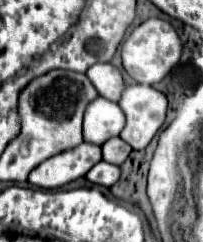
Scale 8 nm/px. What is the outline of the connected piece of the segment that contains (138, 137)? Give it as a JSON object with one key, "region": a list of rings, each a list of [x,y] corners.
{"region":[[[147,84],[127,86],[119,106],[127,116],[127,124],[121,132],[121,138],[133,150],[143,150],[165,122],[165,94]]]}

